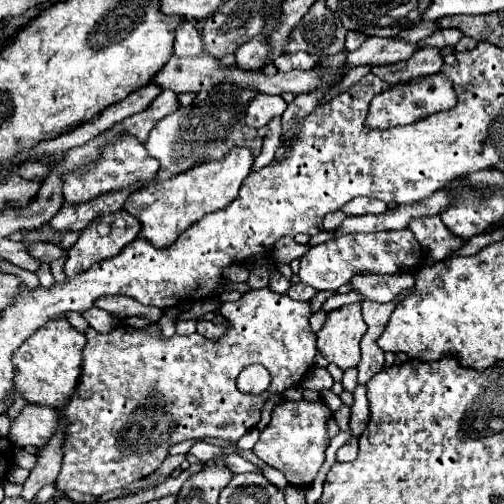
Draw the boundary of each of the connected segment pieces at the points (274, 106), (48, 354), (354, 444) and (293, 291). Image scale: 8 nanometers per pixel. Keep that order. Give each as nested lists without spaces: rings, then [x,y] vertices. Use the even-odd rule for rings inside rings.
[[[258,94],[246,114],[246,124],[252,128],[262,128],[276,116],[280,116],[286,110],[286,102],[282,96],[270,96],[270,94]]]
[[[66,318],[50,320],[34,336],[30,336],[18,350],[14,350],[14,384],[20,396],[32,404],[54,406],[60,410],[74,388],[78,388],[78,376],[82,374],[82,348],[86,346],[86,336],[78,332]]]
[[[350,438],[338,450],[338,460],[356,460],[356,456],[358,456],[358,438]]]
[[[300,282],[300,284],[292,284],[292,286],[290,286],[288,296],[294,298],[294,300],[312,300],[312,298],[316,296],[316,290]]]

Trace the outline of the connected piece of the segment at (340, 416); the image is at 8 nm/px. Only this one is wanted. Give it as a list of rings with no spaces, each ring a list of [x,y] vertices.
[[[342,403],[340,408],[334,413],[336,422],[342,431],[349,430],[349,420],[351,415],[351,407],[347,404]]]

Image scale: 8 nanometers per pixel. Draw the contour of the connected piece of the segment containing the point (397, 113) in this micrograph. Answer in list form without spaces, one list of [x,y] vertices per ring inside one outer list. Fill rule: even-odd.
[[[440,72],[430,74],[430,76],[420,76],[410,82],[386,88],[378,96],[374,96],[374,100],[370,102],[368,118],[366,118],[366,128],[386,130],[386,128],[392,128],[398,124],[412,124],[412,122],[418,122],[418,120],[430,116],[430,114],[450,110],[456,106],[456,102],[458,100],[456,100],[456,94],[454,94],[454,88],[452,88],[448,76],[444,76]]]

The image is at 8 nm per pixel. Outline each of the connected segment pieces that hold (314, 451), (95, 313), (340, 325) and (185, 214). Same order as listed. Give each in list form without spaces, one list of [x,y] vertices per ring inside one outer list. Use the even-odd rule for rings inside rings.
[[[284,402],[274,406],[270,424],[260,432],[260,440],[254,446],[254,454],[266,462],[268,466],[280,470],[290,486],[310,486],[316,478],[320,466],[324,464],[324,452],[326,452],[326,422],[330,418],[332,410],[322,402]]]
[[[88,308],[88,310],[82,312],[82,316],[98,332],[110,332],[110,328],[114,326],[114,324],[110,324],[110,322],[114,322],[112,316],[106,310],[100,310],[100,308]]]
[[[350,304],[328,314],[324,328],[316,334],[316,350],[340,370],[356,368],[360,362],[360,340],[366,332],[360,304]]]
[[[232,148],[232,152],[224,160],[204,162],[166,182],[154,182],[146,188],[132,192],[124,204],[124,210],[140,220],[142,230],[138,238],[148,240],[154,248],[168,248],[194,222],[210,212],[226,208],[234,200],[234,196],[238,196],[238,190],[244,178],[250,174],[252,164],[254,156],[250,150]]]

